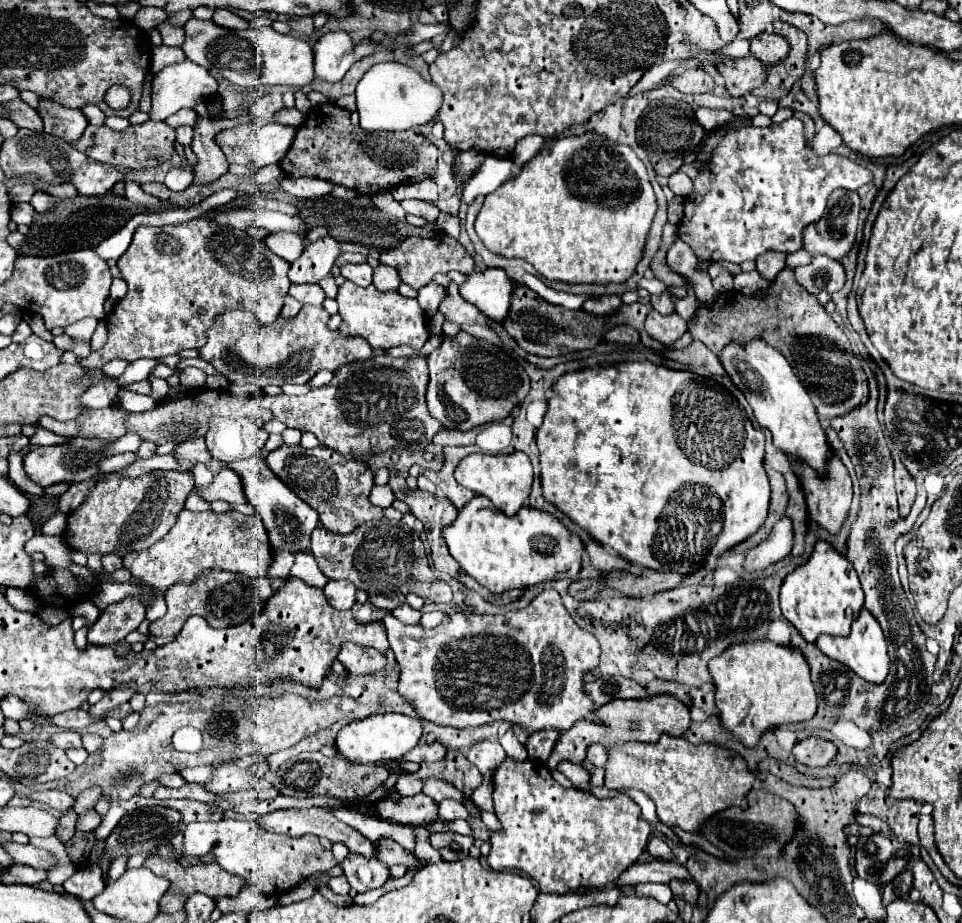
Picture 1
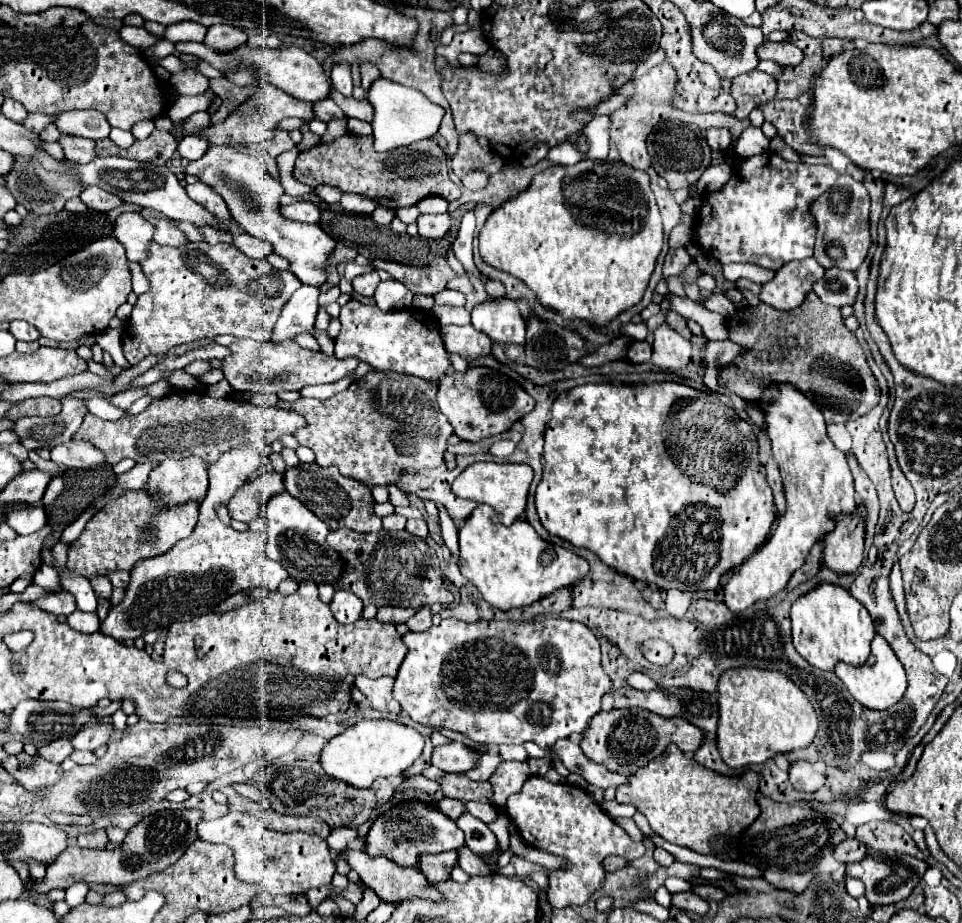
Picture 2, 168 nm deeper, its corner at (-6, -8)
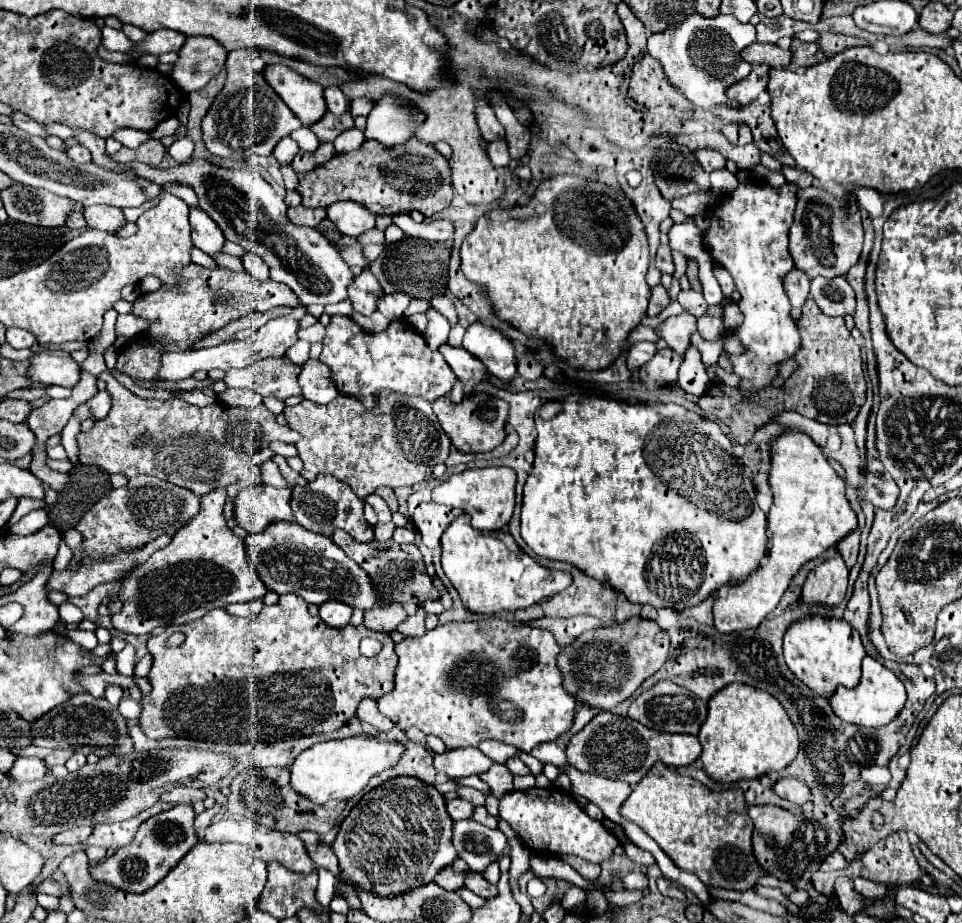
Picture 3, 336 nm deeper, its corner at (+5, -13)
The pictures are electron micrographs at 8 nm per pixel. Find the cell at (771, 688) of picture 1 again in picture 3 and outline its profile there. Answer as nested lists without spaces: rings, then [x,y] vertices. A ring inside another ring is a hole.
[[[729,684],[707,706],[709,714],[701,724],[699,742],[703,746],[703,770],[711,780],[729,784],[745,778],[761,778],[771,770],[787,768],[795,760],[799,752],[797,730],[773,696],[747,684]]]

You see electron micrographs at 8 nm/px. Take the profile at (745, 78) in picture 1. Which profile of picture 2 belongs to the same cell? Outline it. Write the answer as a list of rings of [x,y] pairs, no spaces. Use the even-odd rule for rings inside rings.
[[[752,71],[744,73],[742,77],[732,79],[732,97],[736,99],[736,117],[744,119],[750,115],[750,111],[762,103],[768,103],[776,95],[776,79],[768,73]]]

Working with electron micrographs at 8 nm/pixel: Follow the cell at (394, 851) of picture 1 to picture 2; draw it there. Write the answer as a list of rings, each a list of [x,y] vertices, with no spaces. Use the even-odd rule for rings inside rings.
[[[448,851],[440,855],[424,853],[424,857],[420,857],[418,869],[428,877],[428,883],[438,883],[450,877],[450,869],[454,865],[456,865],[456,851]]]

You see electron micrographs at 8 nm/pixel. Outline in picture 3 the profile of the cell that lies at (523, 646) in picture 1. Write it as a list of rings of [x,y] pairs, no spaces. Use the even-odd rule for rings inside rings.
[[[503,618],[451,622],[429,630],[421,638],[405,638],[395,644],[395,654],[399,656],[395,690],[377,700],[379,712],[391,718],[401,730],[415,728],[423,734],[439,736],[449,750],[477,746],[481,740],[493,738],[529,752],[541,742],[557,740],[573,724],[577,700],[561,686],[563,678],[555,666],[559,646],[547,630]]]

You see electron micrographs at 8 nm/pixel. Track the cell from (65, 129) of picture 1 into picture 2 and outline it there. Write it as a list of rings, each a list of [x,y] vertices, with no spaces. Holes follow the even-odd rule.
[[[62,133],[58,143],[64,149],[64,155],[68,161],[76,161],[76,163],[88,163],[96,157],[94,153],[94,141],[86,139],[86,137],[76,137],[76,135],[66,135]]]

